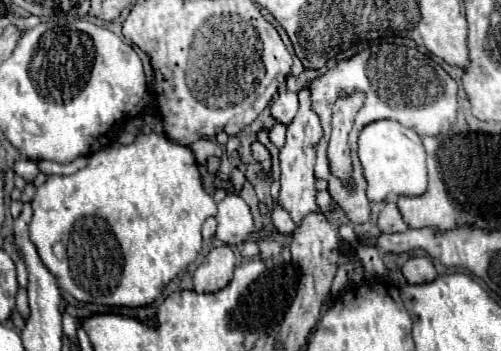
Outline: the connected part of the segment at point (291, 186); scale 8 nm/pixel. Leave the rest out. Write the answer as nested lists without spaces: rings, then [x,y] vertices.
[[[302,86],[302,90],[298,92],[300,96],[300,110],[296,114],[296,118],[292,120],[292,124],[288,126],[286,132],[286,144],[280,150],[280,168],[282,168],[282,176],[280,176],[280,194],[278,194],[278,204],[292,216],[294,222],[300,222],[300,218],[312,210],[318,210],[314,194],[316,194],[316,178],[314,178],[314,160],[316,160],[316,146],[324,134],[322,124],[320,124],[320,116],[312,110],[312,90],[310,86]]]

